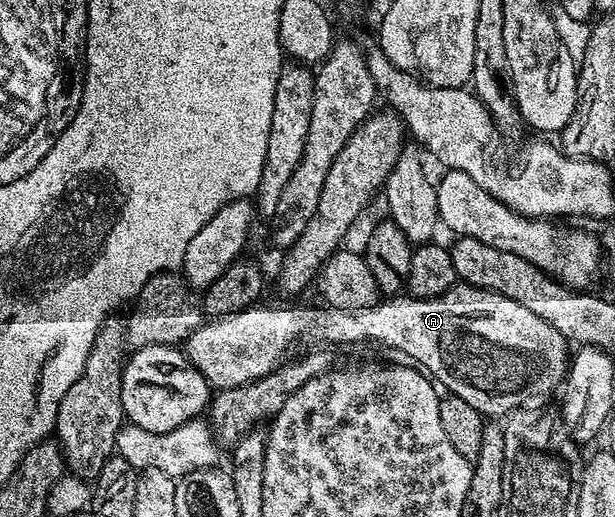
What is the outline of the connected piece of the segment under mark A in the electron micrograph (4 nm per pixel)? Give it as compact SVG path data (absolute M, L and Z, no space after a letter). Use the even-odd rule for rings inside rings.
M459 283L452 286L448 292L441 293L438 297L412 297L409 295L394 295L389 299L379 300L377 305L370 305L367 309L332 309L329 307L321 307L322 309L301 309L298 305L265 305L259 303L257 305L249 305L244 311L226 315L224 317L216 317L207 320L197 331L184 342L184 352L186 358L193 363L196 371L200 371L200 375L204 375L204 379L215 390L226 388L240 387L244 384L250 384L253 381L260 380L262 377L274 371L278 366L283 364L285 353L301 339L302 336L319 337L319 342L334 345L350 345L353 341L379 341L382 345L387 345L390 349L395 349L398 353L403 353L403 358L409 359L415 366L421 367L430 377L440 379L440 383L444 383L447 394L464 399L464 403L476 407L476 411L481 413L486 419L502 419L507 415L521 410L533 397L542 397L545 393L550 393L554 388L561 386L568 377L568 353L566 357L566 348L568 342L564 335L560 335L560 331L556 331L556 327L552 327L552 323L544 323L544 319L540 319L540 315L536 315L533 311L528 311L528 307L524 307L520 303L516 303L516 299L508 299L508 295L500 295L496 291L488 291L481 289L475 285Z

